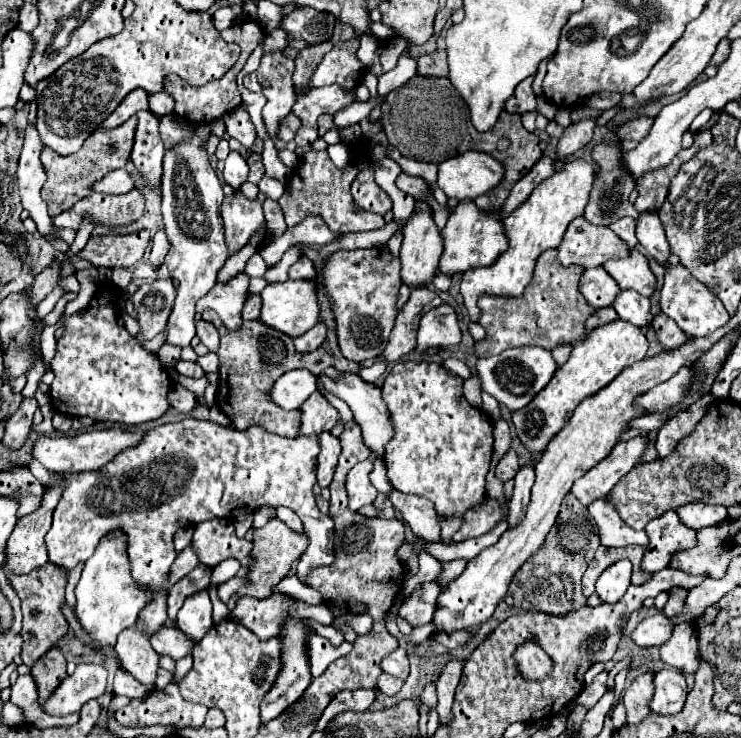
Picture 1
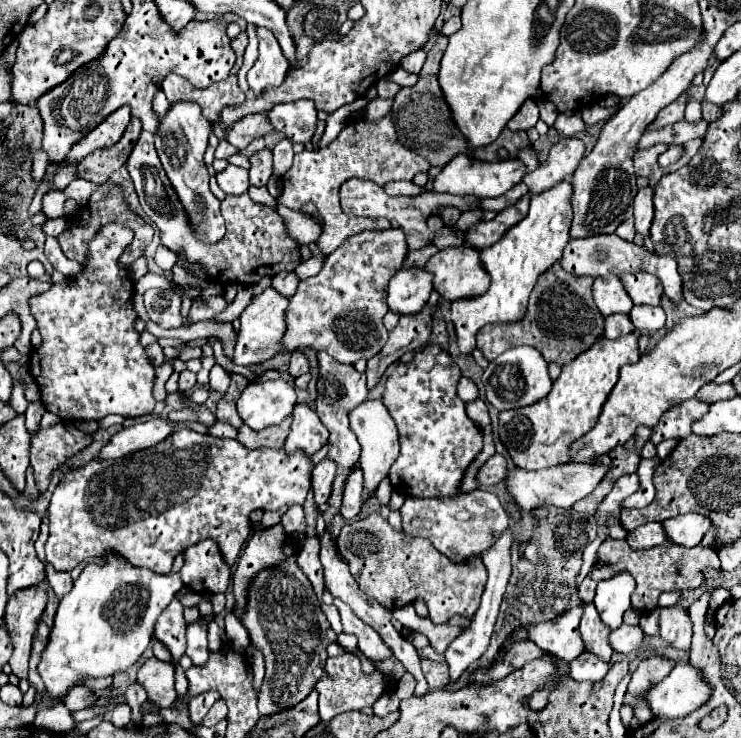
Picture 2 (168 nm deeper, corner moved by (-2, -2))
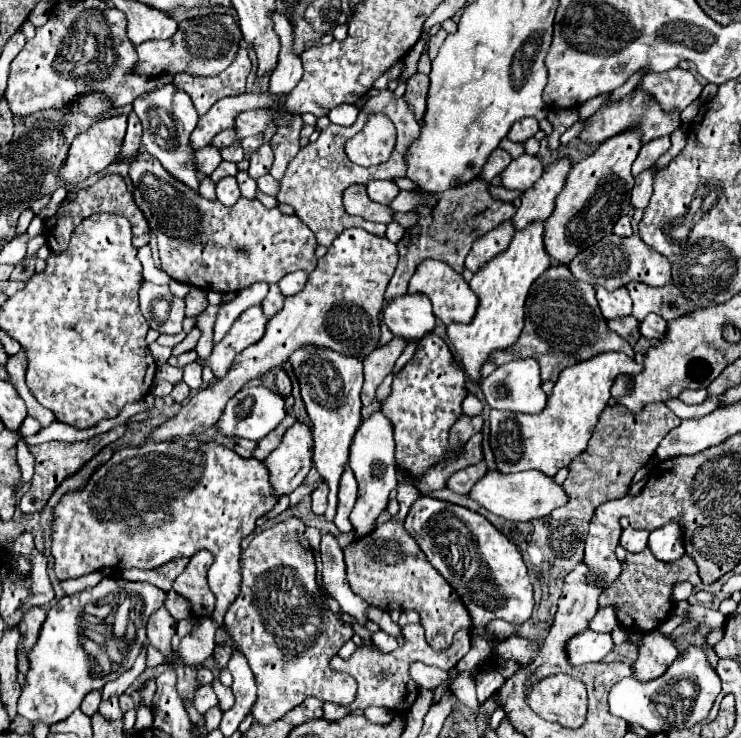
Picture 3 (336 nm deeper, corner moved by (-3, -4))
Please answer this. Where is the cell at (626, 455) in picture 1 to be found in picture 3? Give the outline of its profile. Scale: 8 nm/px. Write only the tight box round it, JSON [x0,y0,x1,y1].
[468,470,568,522]

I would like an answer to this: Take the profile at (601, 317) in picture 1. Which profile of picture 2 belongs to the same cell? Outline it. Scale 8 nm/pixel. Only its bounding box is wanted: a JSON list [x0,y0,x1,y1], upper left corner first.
[605,314,635,338]

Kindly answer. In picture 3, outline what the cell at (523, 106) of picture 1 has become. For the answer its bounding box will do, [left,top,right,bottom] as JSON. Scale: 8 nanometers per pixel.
[508,118,538,142]

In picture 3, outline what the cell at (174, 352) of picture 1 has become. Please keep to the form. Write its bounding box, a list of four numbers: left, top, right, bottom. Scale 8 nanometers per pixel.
[254,416,296,460]

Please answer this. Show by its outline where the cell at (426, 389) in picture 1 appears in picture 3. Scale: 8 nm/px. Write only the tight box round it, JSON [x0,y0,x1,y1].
[384,334,466,476]

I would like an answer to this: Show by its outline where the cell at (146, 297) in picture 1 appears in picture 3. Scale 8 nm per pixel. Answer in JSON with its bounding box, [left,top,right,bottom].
[140,282,184,334]

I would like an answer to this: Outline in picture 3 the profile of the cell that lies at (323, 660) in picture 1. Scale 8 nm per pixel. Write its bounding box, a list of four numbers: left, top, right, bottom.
[324,624,472,720]

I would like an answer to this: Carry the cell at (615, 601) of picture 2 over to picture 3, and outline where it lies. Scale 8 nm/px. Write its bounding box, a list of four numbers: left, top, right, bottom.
[590,608,616,632]

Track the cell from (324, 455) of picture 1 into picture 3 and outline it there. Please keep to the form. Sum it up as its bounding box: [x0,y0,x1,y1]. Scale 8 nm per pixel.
[312,484,328,514]

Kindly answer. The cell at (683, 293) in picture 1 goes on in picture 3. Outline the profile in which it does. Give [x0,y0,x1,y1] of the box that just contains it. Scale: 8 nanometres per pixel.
[568,234,670,292]

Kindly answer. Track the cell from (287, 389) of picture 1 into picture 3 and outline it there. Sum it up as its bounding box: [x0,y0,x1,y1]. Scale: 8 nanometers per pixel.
[216,386,284,440]

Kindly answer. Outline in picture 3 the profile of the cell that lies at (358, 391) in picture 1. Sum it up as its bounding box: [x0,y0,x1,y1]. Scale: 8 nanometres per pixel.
[348,410,398,540]

